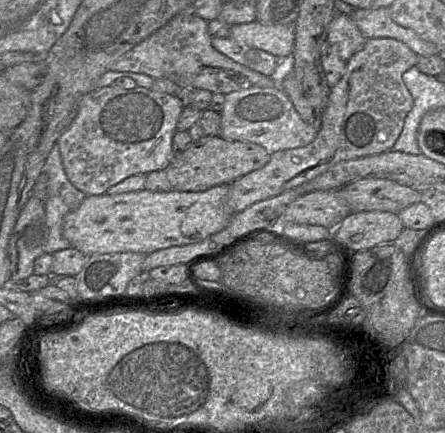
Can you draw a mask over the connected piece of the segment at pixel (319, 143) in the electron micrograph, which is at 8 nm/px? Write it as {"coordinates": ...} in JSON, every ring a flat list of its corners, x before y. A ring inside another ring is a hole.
{"coordinates":[[369,38,367,39,364,47,360,51,352,55,349,58,349,60,346,61,345,73,343,74,341,79,337,82,337,84,330,88,327,104,325,108,322,110,321,126,318,130,318,133,315,139,304,147,285,149,285,150,280,150,280,151,276,151,272,153,269,162,264,167,251,171,245,174,244,176,236,179,234,182,232,182,230,184,230,191,229,191,229,207,232,210,232,213,239,213,242,210,246,209,247,207,249,207,250,205,258,201,277,196,289,189,298,187,299,185,304,184,314,179,318,175,324,173,329,168,333,167,335,164,339,162,389,151,393,147,395,142,397,141,403,129,405,117,407,116,407,114,410,112,410,110,413,107,413,98,402,80,402,75,404,72,406,72,410,68,416,66,418,57,419,56,414,51,412,51,406,44,404,44,403,42,399,40,396,40,393,38]]}

